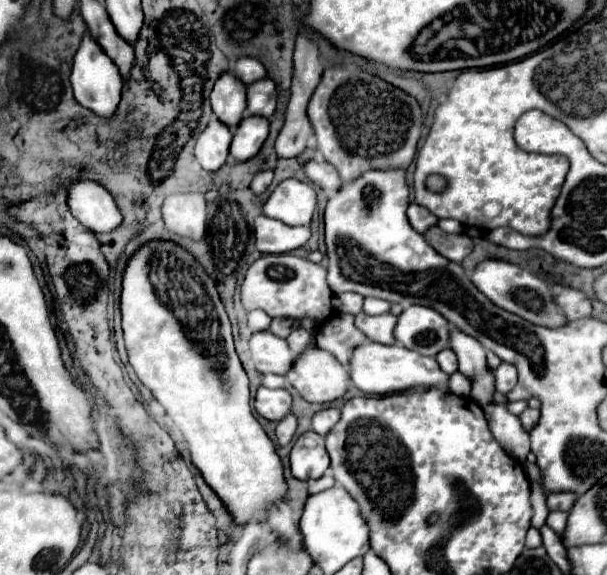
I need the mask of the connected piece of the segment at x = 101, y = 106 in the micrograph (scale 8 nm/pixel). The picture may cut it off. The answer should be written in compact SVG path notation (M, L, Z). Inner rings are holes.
M88 31L84 33L80 47L74 55L70 83L74 89L74 97L80 105L88 107L96 115L102 115L104 119L110 119L114 115L118 101L120 101L120 91L122 91L124 81L122 81L122 75L120 75L118 67L114 65L114 61L102 51L102 47L98 47L98 43L94 43L94 37Z

